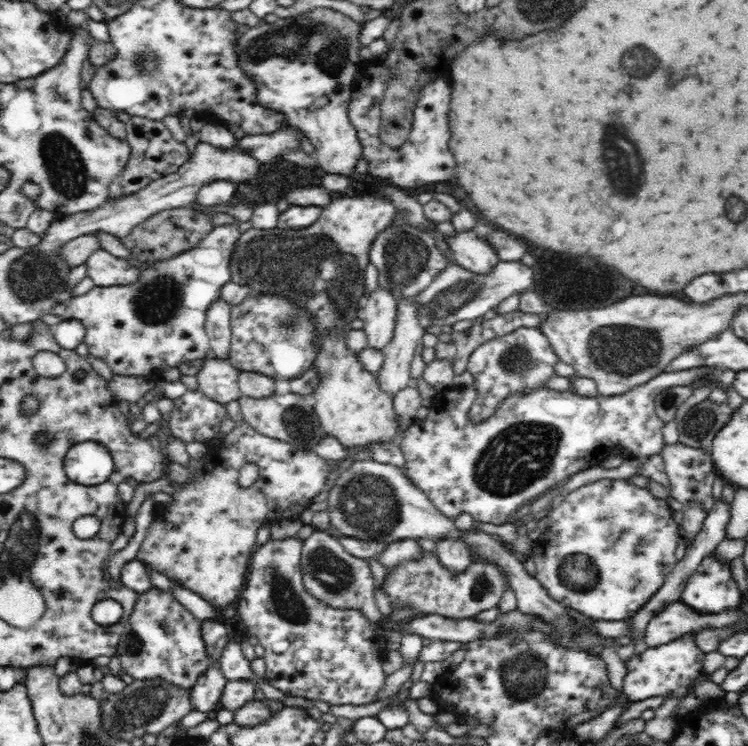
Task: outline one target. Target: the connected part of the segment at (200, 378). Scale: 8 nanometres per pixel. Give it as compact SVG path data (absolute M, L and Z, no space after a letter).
M206 359L195 374L199 389L206 396L225 405L238 400L243 394L238 384L239 371L229 359Z

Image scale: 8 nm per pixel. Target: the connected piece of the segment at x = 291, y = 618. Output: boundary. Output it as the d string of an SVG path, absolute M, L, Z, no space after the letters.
M270 538L266 544L258 546L250 558L246 588L236 600L248 636L257 637L264 647L267 674L264 679L290 696L323 700L336 705L370 704L376 701L376 694L384 689L388 677L383 669L383 648L378 630L359 610L332 608L306 590L301 570L302 548L302 540L298 538Z

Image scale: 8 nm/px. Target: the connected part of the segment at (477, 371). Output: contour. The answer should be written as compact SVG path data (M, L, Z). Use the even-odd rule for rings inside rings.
M518 327L508 334L477 346L468 358L466 370L468 384L477 392L472 408L468 412L470 421L473 423L484 421L512 394L523 395L546 387L546 380L555 374L554 366L558 361L560 357L551 347L546 335L538 328Z

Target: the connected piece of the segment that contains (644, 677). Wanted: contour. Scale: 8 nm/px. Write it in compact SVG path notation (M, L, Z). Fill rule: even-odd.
M684 634L668 644L650 647L641 654L626 660L627 673L623 678L623 691L629 701L644 700L653 696L679 698L690 694L689 690L698 683L703 674L705 652L696 644L697 634Z

